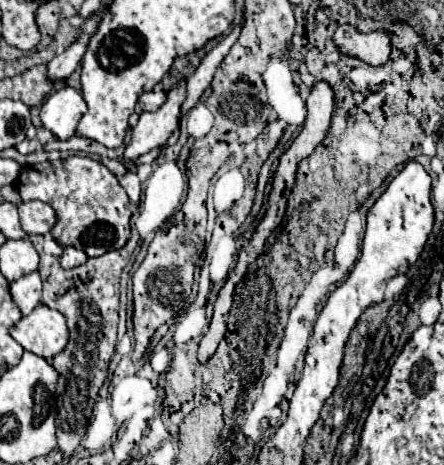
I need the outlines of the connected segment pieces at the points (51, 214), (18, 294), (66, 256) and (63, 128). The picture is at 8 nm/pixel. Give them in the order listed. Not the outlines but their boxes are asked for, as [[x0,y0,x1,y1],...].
[[19,201,57,235],[9,271,41,315],[61,247,87,269],[41,87,87,141]]

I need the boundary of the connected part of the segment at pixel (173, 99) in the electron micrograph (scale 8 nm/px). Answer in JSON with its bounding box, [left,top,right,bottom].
[121,87,185,163]

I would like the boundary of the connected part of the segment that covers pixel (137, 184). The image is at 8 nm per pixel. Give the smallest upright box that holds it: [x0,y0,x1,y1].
[119,171,141,205]

